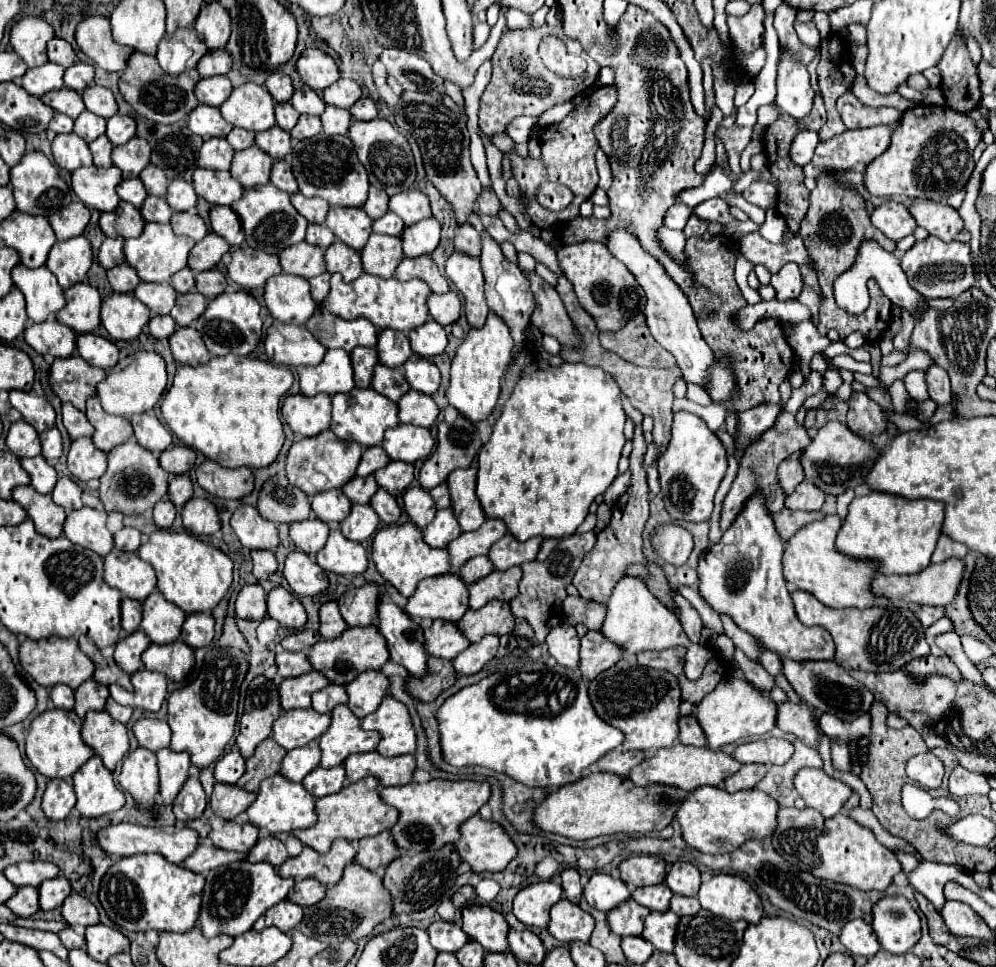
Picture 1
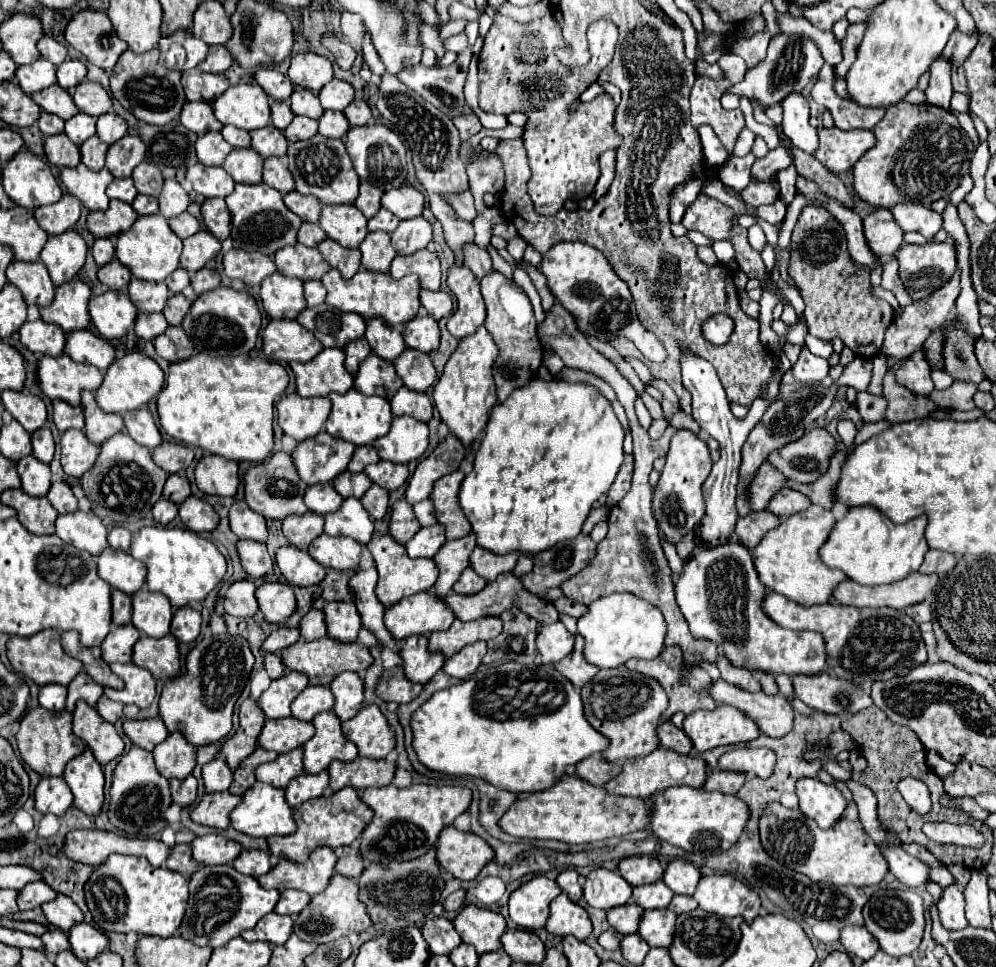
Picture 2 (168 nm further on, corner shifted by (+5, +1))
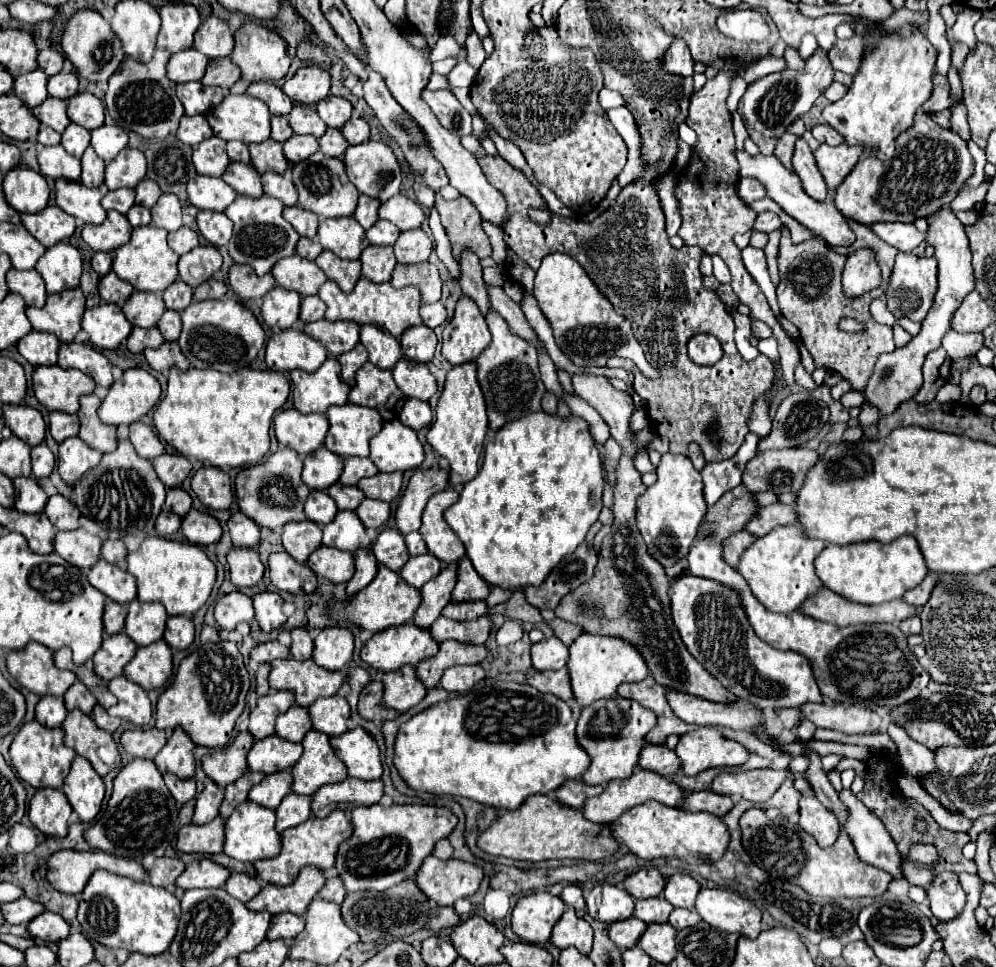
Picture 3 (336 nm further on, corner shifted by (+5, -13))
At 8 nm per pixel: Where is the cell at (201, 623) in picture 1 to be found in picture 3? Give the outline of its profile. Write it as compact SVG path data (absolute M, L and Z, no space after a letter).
M170 616L166 622L164 640L170 644L172 650L186 650L196 636L194 622L186 616Z

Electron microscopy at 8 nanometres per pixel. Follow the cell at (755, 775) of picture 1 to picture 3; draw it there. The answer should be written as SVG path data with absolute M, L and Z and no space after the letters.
M702 790L702 792L692 792L684 800L684 810L688 812L712 812L716 816L724 816L734 808L734 802L730 796L716 794L714 790Z

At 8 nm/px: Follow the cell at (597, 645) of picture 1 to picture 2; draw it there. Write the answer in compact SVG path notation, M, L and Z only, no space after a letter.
M576 638L576 644L574 644L574 650L562 658L560 662L554 664L554 668L564 676L568 678L578 690L590 682L590 678L594 678L594 674L598 672L596 666L590 666L588 662L584 662L582 658L582 638Z

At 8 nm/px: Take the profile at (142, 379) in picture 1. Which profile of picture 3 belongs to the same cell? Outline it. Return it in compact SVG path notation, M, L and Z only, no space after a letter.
M130 368L116 380L108 396L98 408L98 416L104 424L132 424L138 422L160 400L160 382L140 368Z

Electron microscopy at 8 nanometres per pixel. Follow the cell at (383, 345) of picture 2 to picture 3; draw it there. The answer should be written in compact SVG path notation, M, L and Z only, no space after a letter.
M374 324L362 326L360 342L366 346L370 362L382 370L392 370L402 358L400 342L388 332L382 332L382 328L374 328Z

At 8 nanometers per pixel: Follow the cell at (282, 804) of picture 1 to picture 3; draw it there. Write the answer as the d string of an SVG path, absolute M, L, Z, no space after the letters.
M254 802L240 804L226 820L224 852L242 862L256 862L260 858L274 858L282 850L282 836L276 832L276 814L270 808L262 808Z

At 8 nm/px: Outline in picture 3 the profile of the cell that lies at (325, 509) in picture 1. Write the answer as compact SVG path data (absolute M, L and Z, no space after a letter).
M312 490L306 504L304 504L304 512L308 516L308 520L324 526L330 520L334 520L334 516L338 514L338 508L334 504L334 500L330 500L328 492L320 492L320 490Z

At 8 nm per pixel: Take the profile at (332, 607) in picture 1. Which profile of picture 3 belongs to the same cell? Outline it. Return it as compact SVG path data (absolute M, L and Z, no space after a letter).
M294 628L292 630L292 646L290 654L294 660L306 660L312 658L314 652L314 640L306 628Z

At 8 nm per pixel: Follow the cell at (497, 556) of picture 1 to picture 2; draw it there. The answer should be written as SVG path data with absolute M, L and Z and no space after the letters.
M476 546L470 554L472 570L486 582L494 582L500 574L512 572L512 568L516 566L516 560L518 560L518 554L506 554L506 558L498 558L498 554L490 554L480 546Z

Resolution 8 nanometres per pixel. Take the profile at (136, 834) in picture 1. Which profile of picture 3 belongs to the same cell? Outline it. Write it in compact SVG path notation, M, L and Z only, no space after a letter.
M60 850L48 860L46 878L50 884L66 894L80 894L86 886L86 880L94 874L94 870L108 870L120 876L134 878L138 882L146 880L146 868L140 862L126 860L102 850L78 852L78 850Z

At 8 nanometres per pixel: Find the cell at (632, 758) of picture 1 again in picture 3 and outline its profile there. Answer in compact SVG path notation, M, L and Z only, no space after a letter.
M580 778L568 780L566 784L562 784L562 788L556 790L558 802L562 802L562 804L566 804L566 806L572 806L572 808L582 808L582 804L584 804L588 798L598 796L598 794L602 794L602 786L582 784Z

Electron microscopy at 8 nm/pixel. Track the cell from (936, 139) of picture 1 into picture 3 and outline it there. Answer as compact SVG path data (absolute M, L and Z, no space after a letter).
M916 112L914 124L898 136L894 156L884 162L874 152L862 156L838 186L834 202L846 218L860 224L914 222L918 218L930 218L938 208L948 206L972 174L974 158L966 142L954 130L938 126L928 114Z

